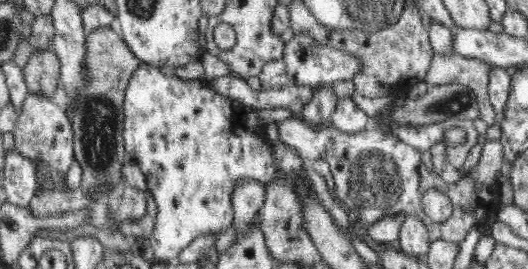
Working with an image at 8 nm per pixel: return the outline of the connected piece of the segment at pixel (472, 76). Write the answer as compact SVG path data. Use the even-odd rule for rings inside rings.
M435 54L424 81L429 86L460 85L472 89L477 95L480 118L488 126L493 126L498 119L495 118L493 106L489 102L490 71L492 65L484 61L456 54Z

